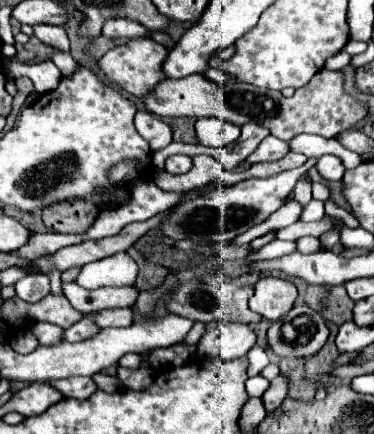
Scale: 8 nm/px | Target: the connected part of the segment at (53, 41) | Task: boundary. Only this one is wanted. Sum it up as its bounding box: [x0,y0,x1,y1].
[33,25,69,51]

